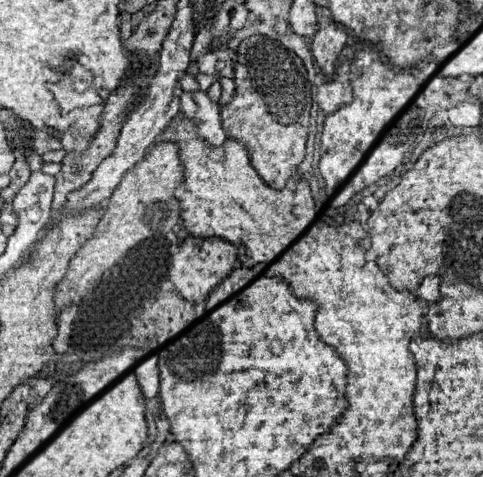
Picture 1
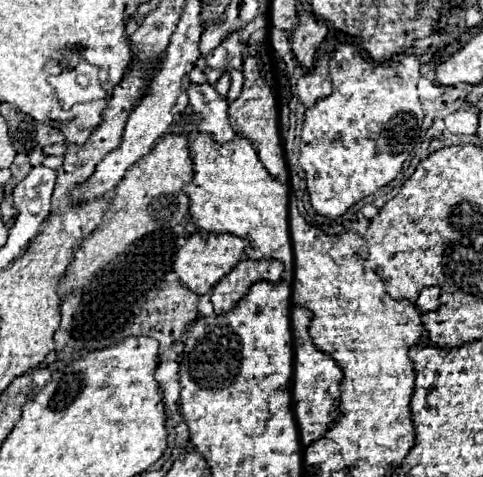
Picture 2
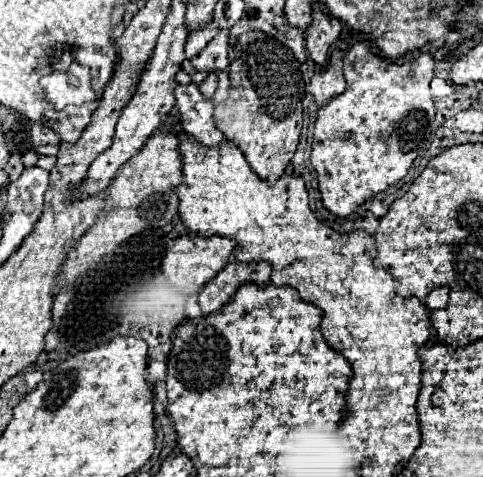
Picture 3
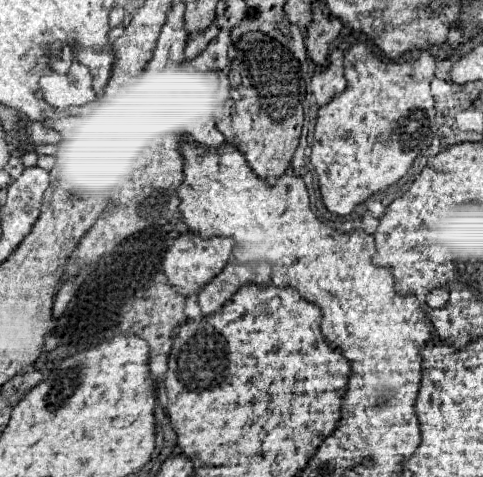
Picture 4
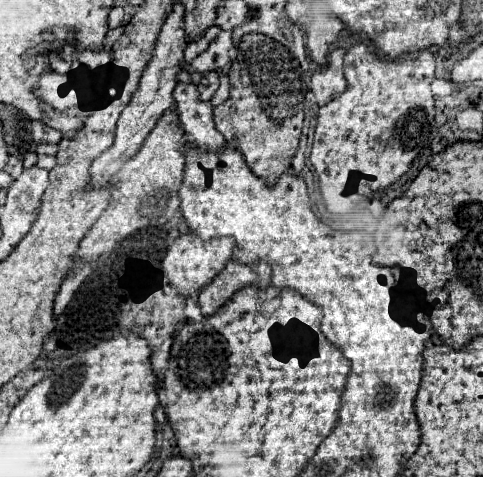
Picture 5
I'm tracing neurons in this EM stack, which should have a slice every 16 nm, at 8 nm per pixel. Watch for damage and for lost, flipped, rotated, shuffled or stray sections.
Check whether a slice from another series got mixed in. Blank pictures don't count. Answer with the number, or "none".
none

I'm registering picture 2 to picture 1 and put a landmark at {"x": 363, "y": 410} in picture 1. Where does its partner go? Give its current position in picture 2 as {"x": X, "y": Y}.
{"x": 360, "y": 417}

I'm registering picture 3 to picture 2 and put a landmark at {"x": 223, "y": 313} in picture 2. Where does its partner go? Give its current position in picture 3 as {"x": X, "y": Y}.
{"x": 210, "y": 314}

